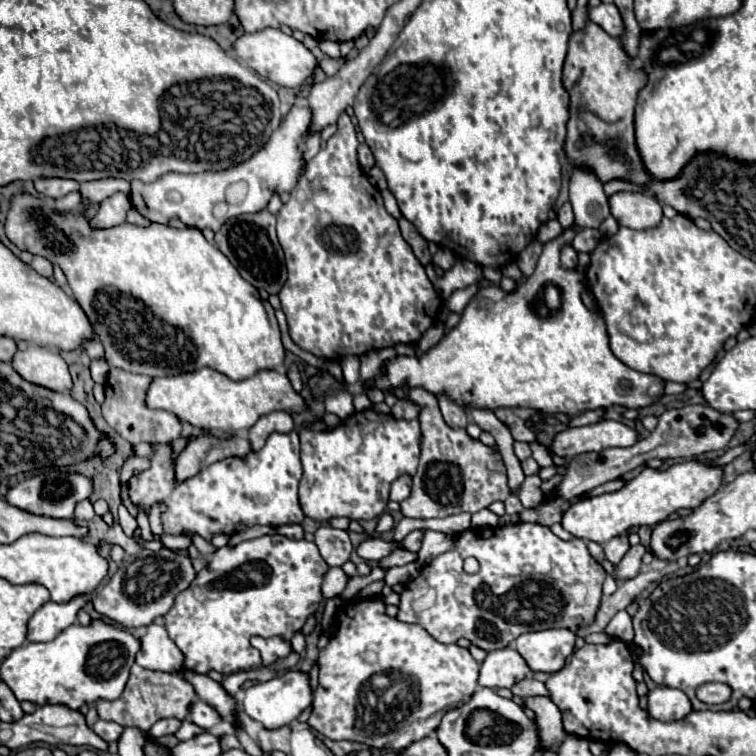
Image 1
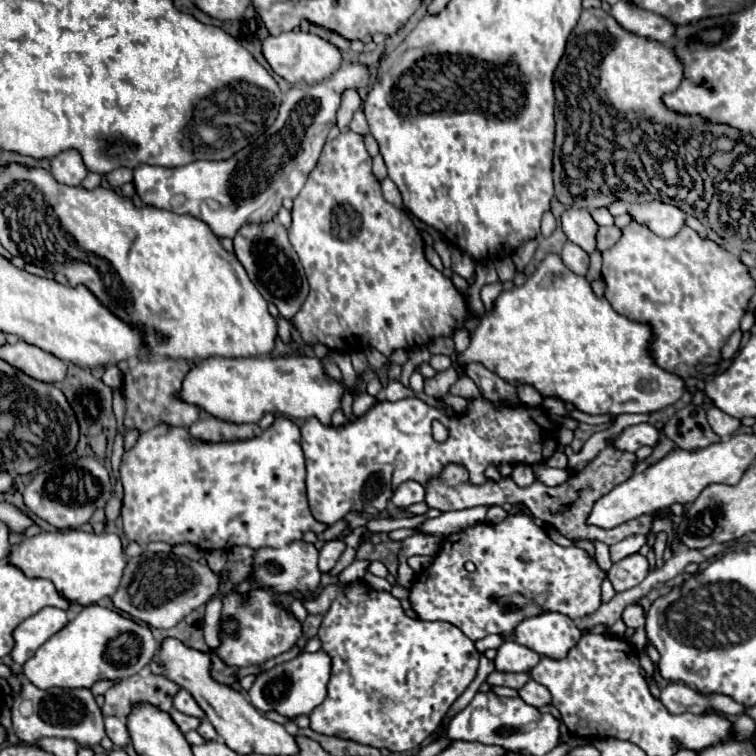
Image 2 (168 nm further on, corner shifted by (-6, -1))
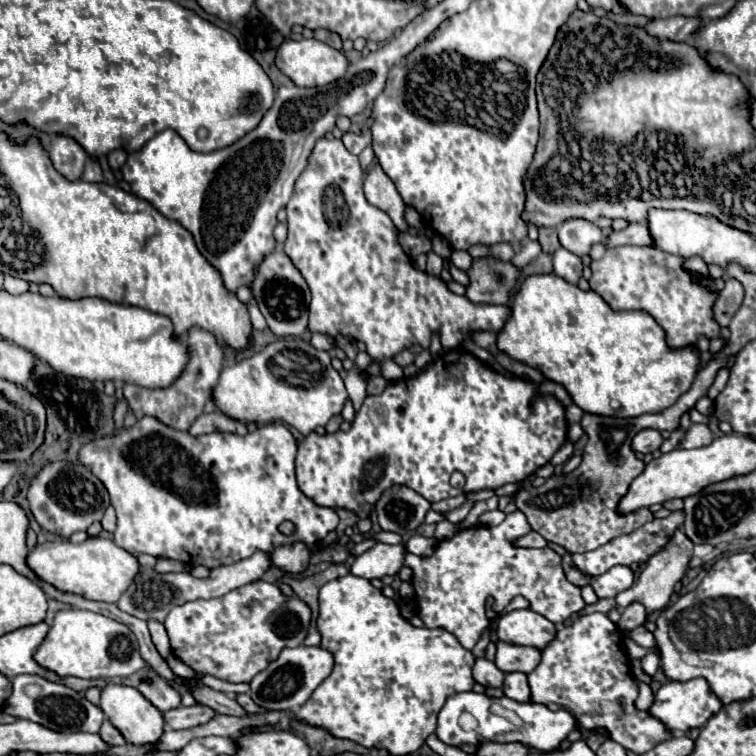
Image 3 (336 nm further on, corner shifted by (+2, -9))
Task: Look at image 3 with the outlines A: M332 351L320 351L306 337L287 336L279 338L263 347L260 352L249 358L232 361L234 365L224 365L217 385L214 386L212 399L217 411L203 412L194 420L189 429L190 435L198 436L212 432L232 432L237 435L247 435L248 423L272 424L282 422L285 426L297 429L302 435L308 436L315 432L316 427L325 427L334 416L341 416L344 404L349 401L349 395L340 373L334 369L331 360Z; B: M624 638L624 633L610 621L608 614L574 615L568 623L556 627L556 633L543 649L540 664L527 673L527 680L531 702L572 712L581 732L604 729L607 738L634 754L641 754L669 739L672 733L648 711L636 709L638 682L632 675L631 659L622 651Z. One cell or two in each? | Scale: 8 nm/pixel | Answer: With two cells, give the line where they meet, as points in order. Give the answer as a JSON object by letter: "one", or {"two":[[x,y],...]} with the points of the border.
{"A":{"two":[[218,410],[232,417],[246,424]]},"B":"one"}

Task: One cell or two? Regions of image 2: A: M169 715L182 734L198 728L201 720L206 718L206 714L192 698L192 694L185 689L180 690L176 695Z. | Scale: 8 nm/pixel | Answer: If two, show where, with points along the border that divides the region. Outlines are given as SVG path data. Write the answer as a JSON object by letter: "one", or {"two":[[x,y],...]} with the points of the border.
{"A":{"two":[[173,708],[175,707],[181,712],[195,716],[200,720]]}}

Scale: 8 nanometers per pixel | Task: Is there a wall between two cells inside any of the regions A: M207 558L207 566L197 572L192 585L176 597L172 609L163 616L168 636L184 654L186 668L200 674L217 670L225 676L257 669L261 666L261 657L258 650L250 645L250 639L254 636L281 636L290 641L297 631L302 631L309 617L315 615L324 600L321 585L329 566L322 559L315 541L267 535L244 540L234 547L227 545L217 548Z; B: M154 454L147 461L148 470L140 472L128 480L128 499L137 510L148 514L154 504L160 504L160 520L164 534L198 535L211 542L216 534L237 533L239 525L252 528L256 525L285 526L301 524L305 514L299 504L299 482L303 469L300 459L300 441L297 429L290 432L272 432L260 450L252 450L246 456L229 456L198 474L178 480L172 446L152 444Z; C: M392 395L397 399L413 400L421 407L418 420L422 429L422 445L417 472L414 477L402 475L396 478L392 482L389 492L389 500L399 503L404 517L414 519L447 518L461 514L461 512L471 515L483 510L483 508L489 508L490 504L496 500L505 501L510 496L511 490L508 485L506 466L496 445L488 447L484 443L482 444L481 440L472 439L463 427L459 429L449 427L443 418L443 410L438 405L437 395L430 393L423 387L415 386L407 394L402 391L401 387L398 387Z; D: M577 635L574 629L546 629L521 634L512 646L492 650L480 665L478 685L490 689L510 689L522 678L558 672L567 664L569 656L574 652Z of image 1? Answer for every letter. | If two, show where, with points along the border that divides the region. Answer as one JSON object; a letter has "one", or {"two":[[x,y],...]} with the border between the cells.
{"A":"one","B":"one","C":{"two":[[412,477],[410,493],[398,502]]},"D":{"two":[[512,645],[524,660],[534,675]]}}

